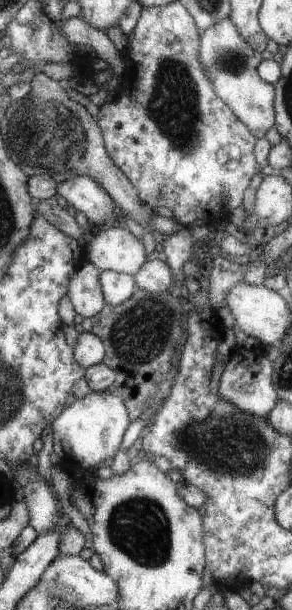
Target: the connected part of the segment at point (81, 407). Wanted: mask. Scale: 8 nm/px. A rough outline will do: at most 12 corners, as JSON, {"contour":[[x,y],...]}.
{"contour":[[91,391],[51,423],[53,448],[84,467],[115,456],[123,399]]}

